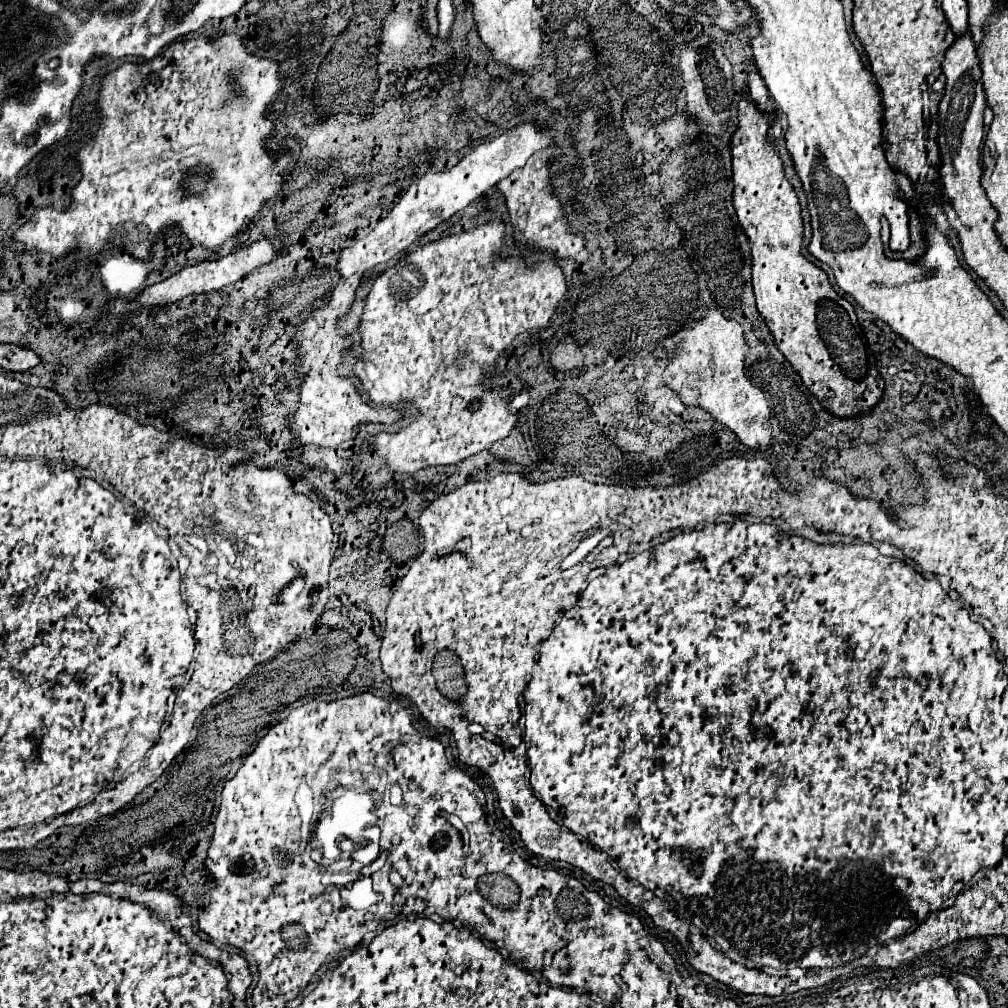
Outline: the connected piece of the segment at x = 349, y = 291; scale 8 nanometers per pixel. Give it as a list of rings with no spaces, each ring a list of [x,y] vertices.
[[[354,275],[346,280],[342,280],[332,296],[328,306],[312,310],[308,320],[298,328],[296,340],[300,342],[300,354],[302,354],[302,374],[306,374],[306,380],[300,386],[300,406],[298,412],[294,414],[292,422],[292,438],[298,444],[310,444],[310,438],[316,438],[318,446],[332,446],[340,444],[348,438],[352,438],[354,426],[360,424],[396,424],[398,420],[404,418],[404,412],[394,406],[370,406],[362,400],[358,394],[356,386],[348,376],[338,374],[338,366],[342,364],[342,358],[348,354],[352,348],[352,340],[342,336],[338,330],[338,320],[346,316],[352,308],[356,288],[360,284],[363,276]]]

